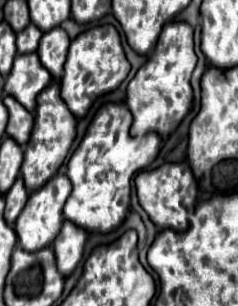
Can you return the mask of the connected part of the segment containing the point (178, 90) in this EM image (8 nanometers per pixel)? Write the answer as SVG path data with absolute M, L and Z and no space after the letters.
M185 21L167 23L159 35L159 41L149 57L149 61L137 71L137 75L127 85L127 107L133 113L131 135L139 137L149 131L167 139L183 121L191 109L191 73L197 65L197 55L193 51L193 27Z

